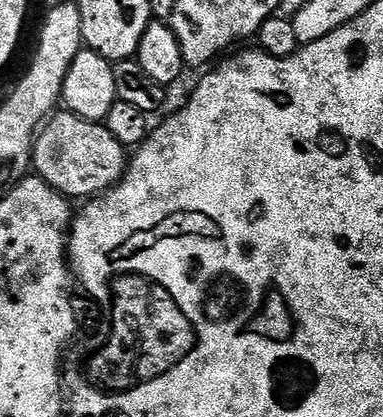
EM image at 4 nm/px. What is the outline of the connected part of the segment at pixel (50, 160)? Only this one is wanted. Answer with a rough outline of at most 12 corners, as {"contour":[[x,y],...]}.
{"contour":[[60,109],[32,144],[35,174],[87,201],[124,178],[103,122]]}

